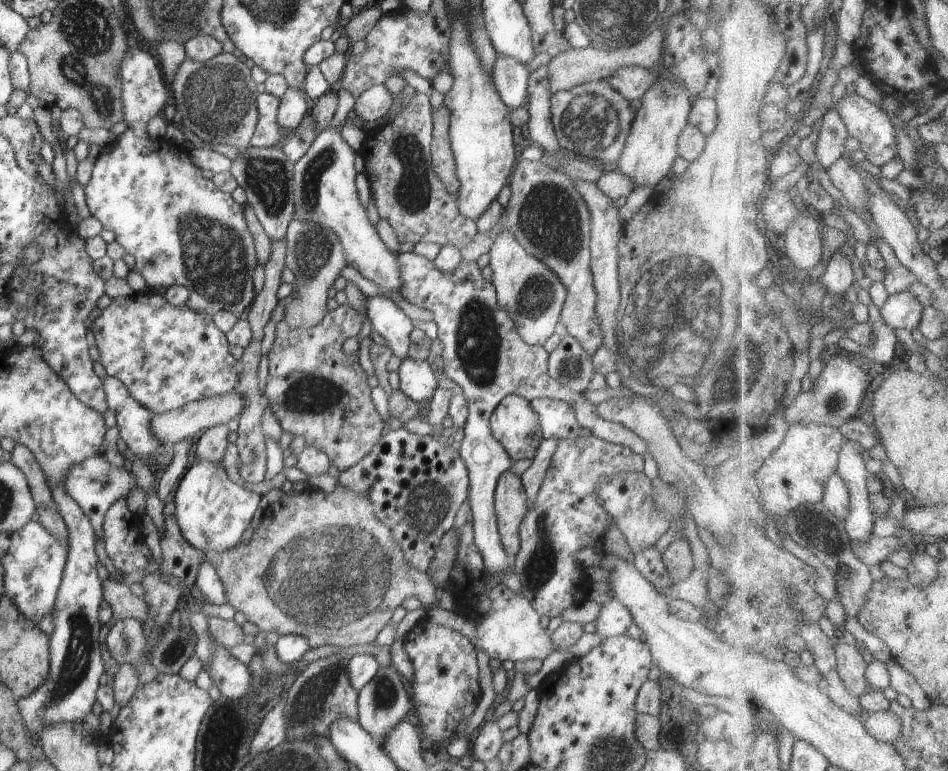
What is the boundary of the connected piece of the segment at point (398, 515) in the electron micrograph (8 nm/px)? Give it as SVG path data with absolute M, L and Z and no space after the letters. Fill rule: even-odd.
M406 428L387 430L358 464L342 471L338 482L371 500L375 506L375 515L391 530L406 562L423 573L427 572L430 561L437 553L442 535L452 530L456 513L469 495L468 469L457 447L439 441L432 435L417 435Z

